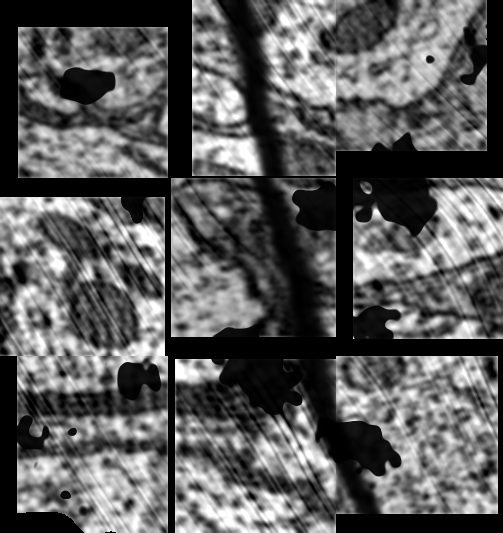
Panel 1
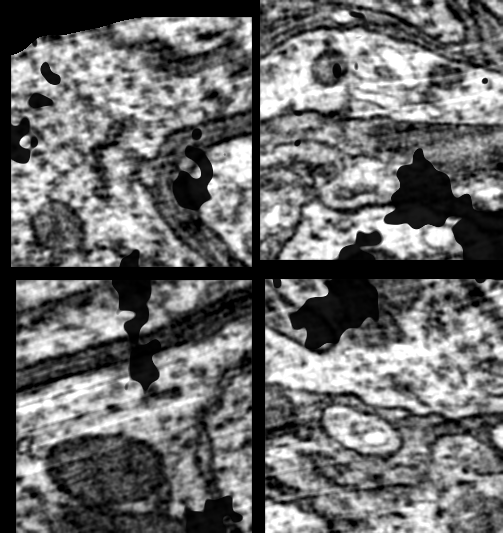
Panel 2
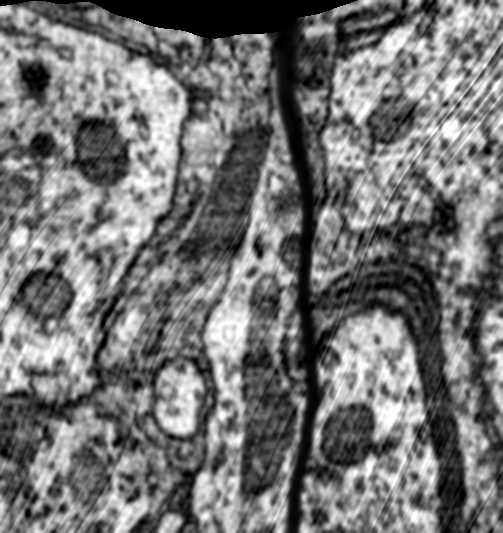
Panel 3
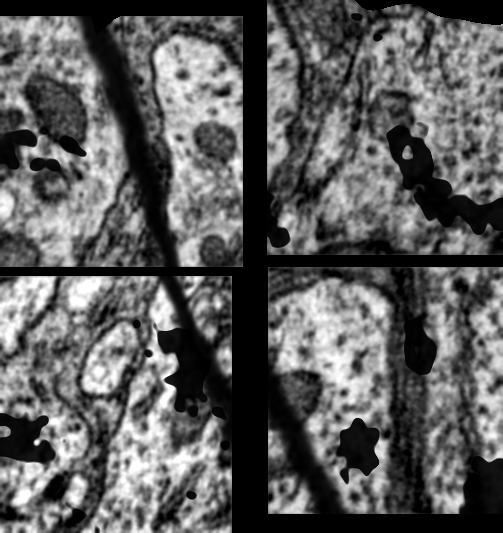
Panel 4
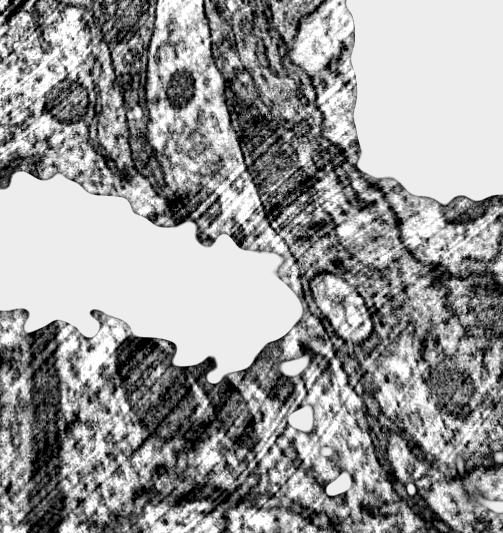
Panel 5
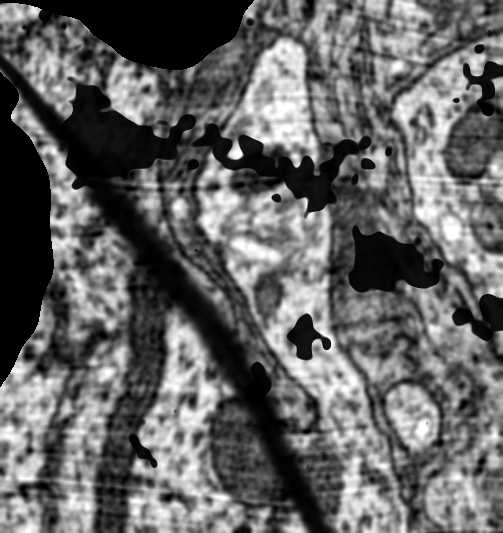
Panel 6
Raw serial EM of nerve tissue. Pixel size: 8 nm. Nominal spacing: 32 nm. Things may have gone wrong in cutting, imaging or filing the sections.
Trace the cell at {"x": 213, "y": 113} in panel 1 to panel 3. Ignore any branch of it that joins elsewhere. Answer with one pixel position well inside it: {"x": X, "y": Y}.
{"x": 179, "y": 391}

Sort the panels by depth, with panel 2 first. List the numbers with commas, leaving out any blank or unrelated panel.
2, 6, 5, 4, 1, 3

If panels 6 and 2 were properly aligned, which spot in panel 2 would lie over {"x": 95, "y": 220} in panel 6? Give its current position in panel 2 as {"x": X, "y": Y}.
{"x": 111, "y": 131}

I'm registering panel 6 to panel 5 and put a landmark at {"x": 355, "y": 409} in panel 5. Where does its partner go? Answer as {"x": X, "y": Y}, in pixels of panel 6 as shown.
{"x": 399, "y": 515}

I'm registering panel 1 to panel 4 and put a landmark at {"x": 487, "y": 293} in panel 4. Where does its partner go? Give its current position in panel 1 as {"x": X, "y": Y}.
{"x": 228, "y": 483}

